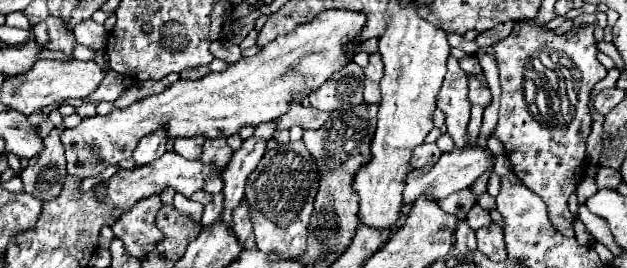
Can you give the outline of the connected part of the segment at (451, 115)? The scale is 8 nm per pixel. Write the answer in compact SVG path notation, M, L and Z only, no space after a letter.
M447 58L447 74L437 96L437 108L445 114L445 128L453 136L455 146L463 148L467 140L467 122L471 104L467 104L467 74L459 68L457 58Z

